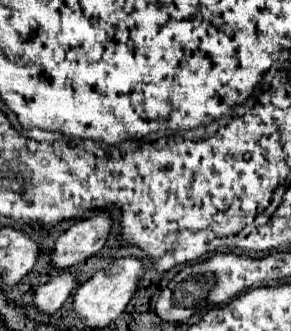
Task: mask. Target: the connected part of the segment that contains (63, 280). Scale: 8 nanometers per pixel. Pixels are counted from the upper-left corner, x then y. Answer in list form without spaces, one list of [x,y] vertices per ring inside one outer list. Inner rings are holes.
[[[63,271],[59,275],[55,275],[49,283],[45,283],[45,285],[41,285],[41,287],[37,287],[33,291],[33,303],[31,303],[31,307],[37,313],[53,315],[67,301],[67,297],[71,295],[71,291],[73,291],[75,285],[77,285],[75,275],[69,273],[69,271]]]

